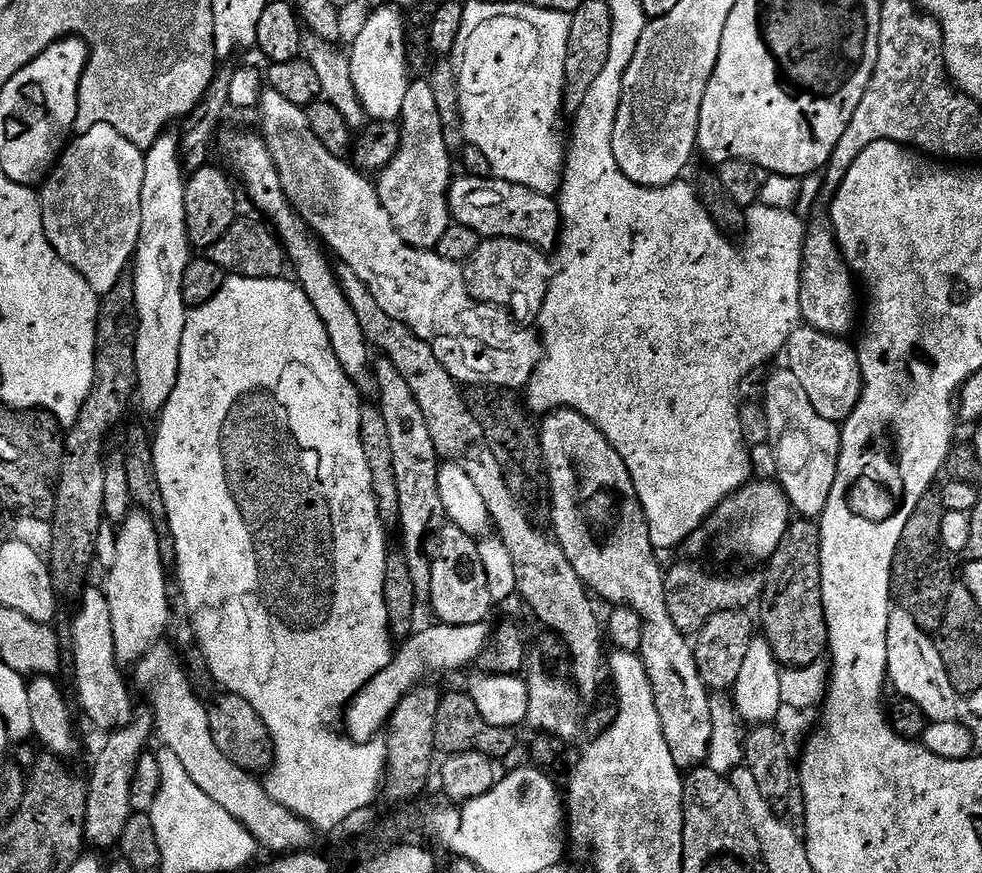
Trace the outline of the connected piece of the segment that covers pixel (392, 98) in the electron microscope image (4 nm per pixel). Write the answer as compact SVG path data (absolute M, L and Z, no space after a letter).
M392 6L378 9L361 26L360 33L352 44L352 50L350 49L349 62L354 90L357 91L369 121L399 121L402 102L406 99L406 90L410 83L405 17Z

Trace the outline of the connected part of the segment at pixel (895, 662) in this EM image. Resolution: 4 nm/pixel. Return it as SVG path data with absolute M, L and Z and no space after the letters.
M893 607L892 613L888 616L886 654L891 687L896 687L903 699L918 702L918 706L922 706L922 712L931 722L961 719L959 704L962 704L962 700L950 684L950 677L939 654L937 641L929 633L924 632L922 626L918 626L915 618L908 613L907 607Z

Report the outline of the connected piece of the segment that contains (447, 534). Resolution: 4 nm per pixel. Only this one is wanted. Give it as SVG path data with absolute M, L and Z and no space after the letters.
M445 523L444 527L438 533L440 545L437 546L436 552L431 557L432 577L430 592L432 594L430 608L436 611L435 619L441 624L450 626L474 626L483 624L489 618L494 603L491 598L491 590L486 582L486 570L482 566L482 554L478 554L478 543L470 534L460 530L457 525Z

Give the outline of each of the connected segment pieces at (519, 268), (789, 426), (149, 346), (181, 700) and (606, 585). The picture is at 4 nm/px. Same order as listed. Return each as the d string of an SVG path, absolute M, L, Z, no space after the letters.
M481 239L478 250L474 250L463 269L473 298L507 310L520 322L532 322L539 317L554 275L553 261L540 249L521 240Z
M781 366L764 388L764 420L768 423L768 436L776 455L778 483L788 496L793 513L797 517L820 517L826 510L830 490L834 490L841 425L835 420L822 418L822 414L814 410L802 382L798 382L798 377L787 366Z
M172 134L159 136L154 146L144 152L142 230L134 257L134 294L138 306L136 391L138 404L140 400L141 406L152 414L160 413L166 402L170 402L170 394L174 394L180 373L182 330L189 313L182 298L182 278L190 259L185 183L179 139Z
M167 642L155 644L135 664L134 672L136 672L137 682L144 687L144 692L148 695L147 703L152 709L153 718L156 719L155 735L158 740L161 740L159 743L163 747L169 748L177 756L186 770L186 774L190 774L190 778L194 778L194 786L198 786L198 790L202 790L202 794L206 794L206 798L214 798L214 802L218 802L218 806L222 806L222 810L226 810L226 814L230 814L238 823L246 826L246 830L250 830L250 834L261 849L269 848L270 851L276 852L272 854L295 854L313 847L314 829L312 825L305 820L298 819L286 806L274 802L274 798L270 798L263 783L253 773L249 772L247 768L239 768L234 760L228 760L226 754L222 754L222 750L218 750L218 742L214 742L214 734L210 734L209 705L200 701L203 699L193 688L192 683L188 681L188 674L181 657L180 660L176 657L175 650Z
M573 408L557 411L545 420L548 421L541 423L539 430L544 466L548 470L552 524L556 527L554 539L565 551L574 570L578 572L578 578L582 578L591 593L610 602L609 605L632 608L643 619L642 646L638 655L646 666L647 677L650 678L651 689L654 690L655 706L662 721L666 744L675 764L681 770L699 767L707 761L713 730L710 715L711 695L702 682L695 647L674 625L667 609L665 569L660 568L660 560L656 557L659 556L658 549L650 542L650 530L646 514L634 490L634 478L630 478L626 462L622 462L618 450L610 446L606 434L602 434L602 430L594 426L594 422L590 422Z

